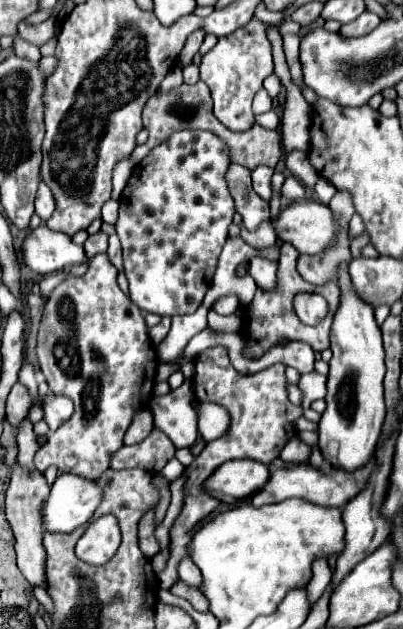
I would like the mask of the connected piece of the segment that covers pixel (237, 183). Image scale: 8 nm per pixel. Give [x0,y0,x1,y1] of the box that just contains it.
[225,163,269,231]

